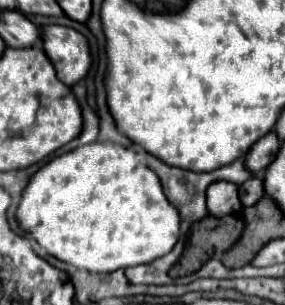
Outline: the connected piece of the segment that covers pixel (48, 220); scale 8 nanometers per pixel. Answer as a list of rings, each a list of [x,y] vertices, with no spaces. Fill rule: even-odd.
[[[102,141],[82,145],[40,167],[22,191],[16,221],[20,229],[30,233],[48,255],[84,271],[116,271],[150,263],[172,249],[178,241],[180,229],[178,211],[168,203],[160,179],[144,165],[142,157],[122,145]]]

